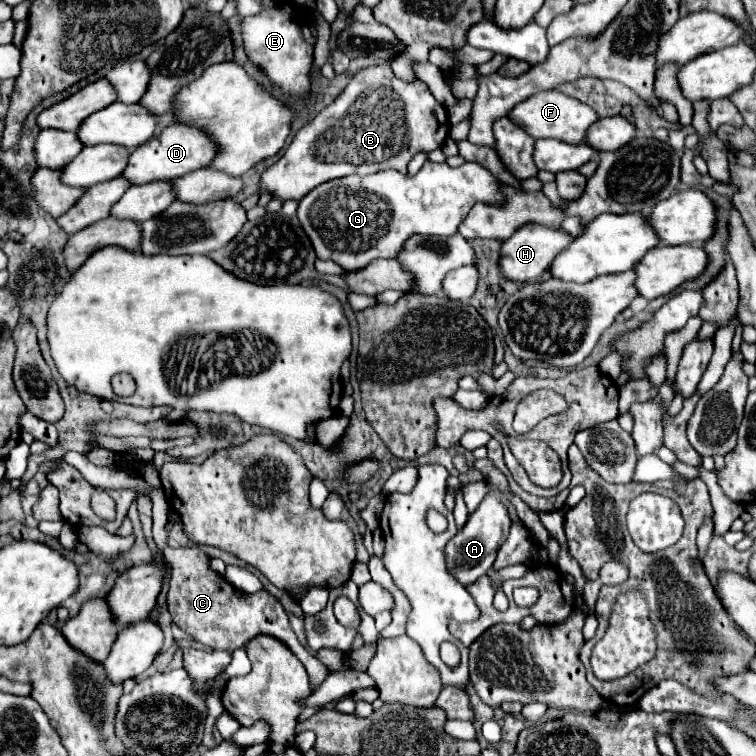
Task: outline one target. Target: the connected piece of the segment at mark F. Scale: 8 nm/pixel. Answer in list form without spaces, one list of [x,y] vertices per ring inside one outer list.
[[[548,90],[548,92],[538,92],[534,96],[530,96],[528,100],[520,102],[512,112],[510,118],[514,122],[518,122],[518,126],[526,128],[526,134],[530,134],[534,140],[540,138],[556,138],[568,144],[580,144],[586,140],[586,130],[590,128],[590,124],[594,124],[598,120],[598,114],[594,112],[594,108],[590,108],[588,104],[570,98],[558,90]]]

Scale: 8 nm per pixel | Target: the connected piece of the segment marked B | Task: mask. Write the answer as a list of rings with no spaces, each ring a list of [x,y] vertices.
[[[384,62],[378,66],[368,66],[350,78],[348,86],[330,106],[326,106],[314,120],[298,130],[284,158],[280,158],[272,168],[262,174],[262,188],[270,190],[280,200],[302,200],[310,190],[334,178],[344,178],[350,174],[366,176],[388,168],[406,174],[408,162],[422,150],[440,148],[448,136],[448,130],[450,126],[446,108],[432,96],[428,84],[420,80],[400,80],[394,76],[390,64]]]

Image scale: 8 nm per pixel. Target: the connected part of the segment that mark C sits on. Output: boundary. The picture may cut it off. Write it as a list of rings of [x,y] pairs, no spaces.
[[[163,489],[150,490],[148,496],[153,503],[153,539],[164,554],[164,558],[168,558],[168,564],[172,566],[170,588],[168,588],[166,598],[168,610],[172,614],[172,622],[206,648],[236,650],[236,648],[246,646],[246,642],[256,638],[258,634],[272,636],[272,638],[280,640],[282,644],[286,644],[294,652],[294,656],[304,664],[304,668],[310,676],[312,690],[316,690],[326,680],[328,668],[318,658],[310,656],[306,652],[306,648],[298,642],[294,630],[288,624],[288,614],[284,612],[280,602],[274,596],[270,596],[268,592],[244,594],[244,592],[236,590],[224,576],[216,574],[210,568],[210,556],[196,546],[194,548],[180,548],[180,550],[168,548],[165,526],[168,522],[167,513],[170,504],[166,500]]]

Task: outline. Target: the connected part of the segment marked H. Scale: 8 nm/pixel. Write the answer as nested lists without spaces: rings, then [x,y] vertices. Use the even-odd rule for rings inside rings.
[[[530,222],[526,226],[522,226],[510,240],[506,240],[502,244],[502,250],[500,250],[500,268],[502,268],[502,272],[504,272],[504,276],[508,280],[516,280],[516,282],[538,280],[550,268],[552,258],[556,258],[572,240],[574,240],[574,236],[570,236],[562,228]]]

